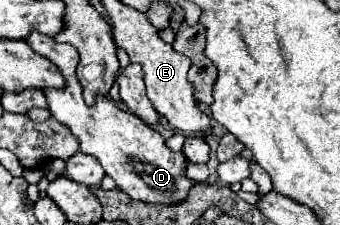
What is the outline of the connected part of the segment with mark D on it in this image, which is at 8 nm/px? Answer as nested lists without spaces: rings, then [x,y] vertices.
[[[30,33],[26,43],[46,59],[50,59],[66,79],[64,89],[44,89],[48,99],[48,109],[56,121],[66,125],[72,135],[80,141],[80,151],[92,155],[100,161],[106,175],[110,175],[120,189],[124,189],[132,199],[146,203],[178,203],[186,197],[186,191],[192,187],[188,177],[182,177],[184,155],[166,147],[164,137],[158,131],[148,129],[134,113],[118,109],[110,97],[98,97],[94,105],[86,105],[82,97],[82,85],[76,79],[76,47],[56,43],[52,37],[40,33]]]

